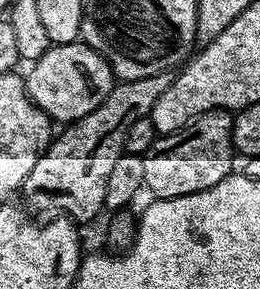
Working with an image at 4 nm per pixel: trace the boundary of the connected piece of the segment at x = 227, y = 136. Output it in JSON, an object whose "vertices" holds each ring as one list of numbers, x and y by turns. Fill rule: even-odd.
{"vertices":[[227,110,206,112,191,123,168,136,159,136,143,156,145,176,143,188,156,200,181,198,217,186,226,176,232,175,231,163,237,160,233,142,232,113]]}

